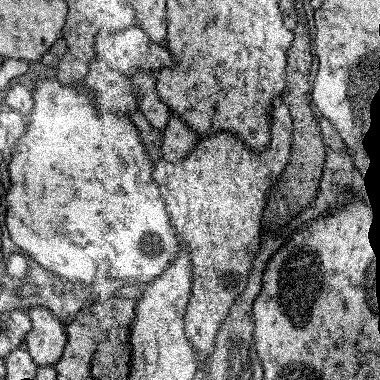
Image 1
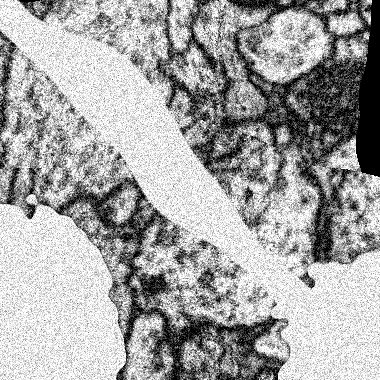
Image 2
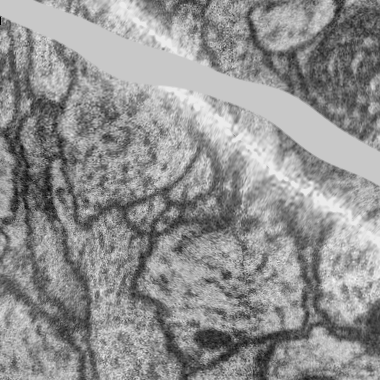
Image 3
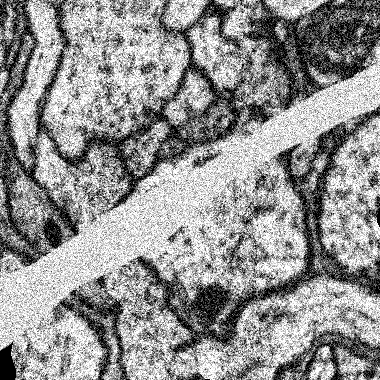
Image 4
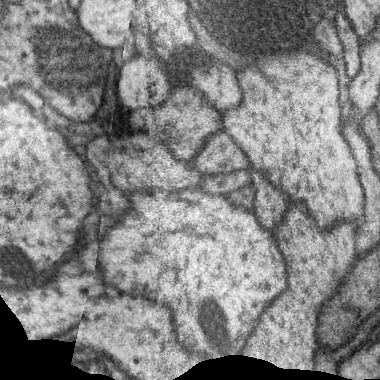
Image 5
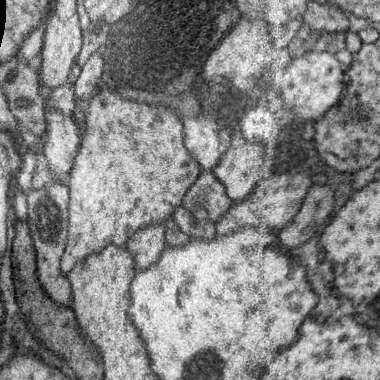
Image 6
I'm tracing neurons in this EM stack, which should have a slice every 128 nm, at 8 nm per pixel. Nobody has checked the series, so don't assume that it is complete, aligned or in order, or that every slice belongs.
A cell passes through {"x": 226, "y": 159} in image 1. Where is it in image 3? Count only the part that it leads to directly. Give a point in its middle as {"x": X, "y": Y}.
{"x": 109, "y": 254}

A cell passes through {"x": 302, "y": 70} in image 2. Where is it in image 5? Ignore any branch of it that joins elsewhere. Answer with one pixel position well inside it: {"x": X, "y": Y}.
{"x": 110, "y": 14}

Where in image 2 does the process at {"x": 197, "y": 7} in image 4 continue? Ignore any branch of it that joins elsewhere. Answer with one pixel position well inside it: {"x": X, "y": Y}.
{"x": 180, "y": 26}

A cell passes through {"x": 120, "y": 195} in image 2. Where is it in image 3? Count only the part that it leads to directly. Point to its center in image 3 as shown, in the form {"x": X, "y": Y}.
{"x": 141, "y": 214}

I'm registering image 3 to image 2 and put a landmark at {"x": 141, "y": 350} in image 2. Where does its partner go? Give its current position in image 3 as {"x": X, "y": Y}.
{"x": 171, "y": 354}

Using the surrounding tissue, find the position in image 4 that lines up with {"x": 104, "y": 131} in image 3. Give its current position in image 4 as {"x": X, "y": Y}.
{"x": 96, "y": 27}

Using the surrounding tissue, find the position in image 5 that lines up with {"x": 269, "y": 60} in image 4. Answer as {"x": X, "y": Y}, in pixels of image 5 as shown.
{"x": 119, "y": 120}

